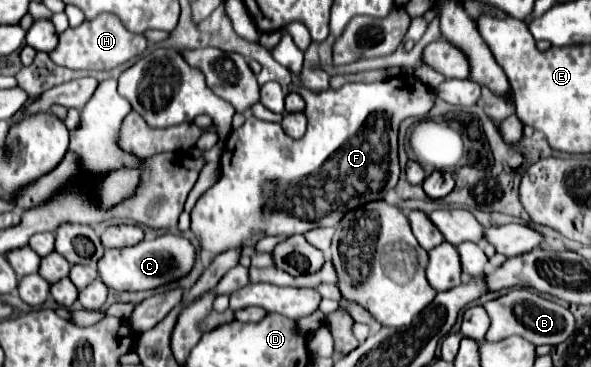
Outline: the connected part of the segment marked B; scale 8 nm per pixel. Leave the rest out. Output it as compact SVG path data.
M510 288L506 294L498 296L496 300L486 302L484 310L488 312L490 322L492 322L490 330L486 334L488 342L498 342L498 340L518 334L536 346L540 346L540 344L556 346L574 332L574 316L568 308L564 308L552 300L546 300L526 288Z

